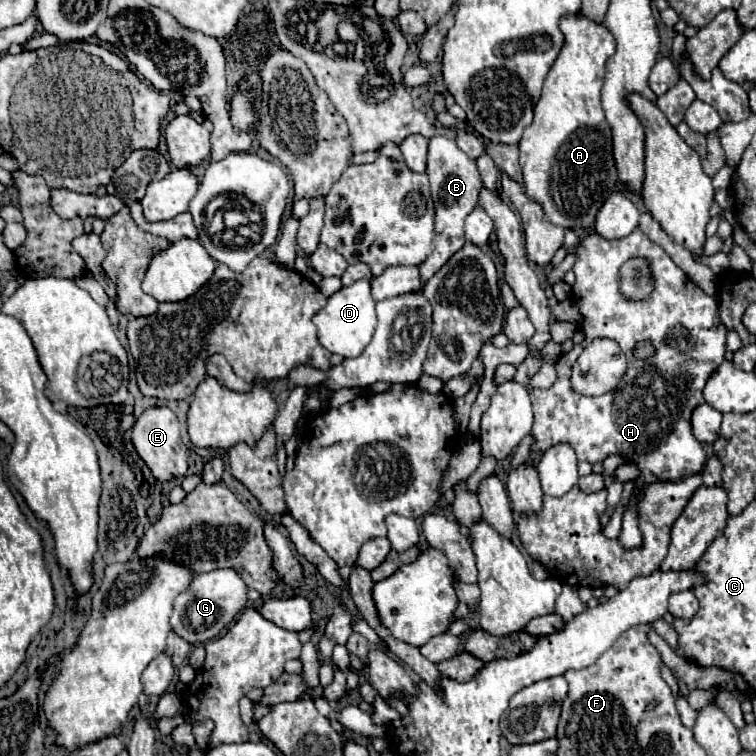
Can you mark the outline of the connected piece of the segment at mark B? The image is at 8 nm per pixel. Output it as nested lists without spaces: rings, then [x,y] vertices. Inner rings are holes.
[[[433,136],[429,140],[427,176],[429,176],[431,196],[435,202],[435,238],[433,238],[433,252],[425,262],[419,264],[421,286],[465,244],[463,220],[477,206],[479,188],[481,188],[481,178],[475,160],[471,160],[463,150],[459,150],[455,140],[449,140],[445,136]]]

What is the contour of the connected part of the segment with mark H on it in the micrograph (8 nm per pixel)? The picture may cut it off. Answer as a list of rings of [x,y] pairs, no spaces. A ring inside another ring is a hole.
[[[639,228],[617,240],[605,240],[593,232],[581,240],[575,254],[577,262],[573,272],[577,280],[573,284],[573,302],[583,316],[579,328],[585,332],[585,340],[575,344],[571,352],[565,352],[555,362],[559,378],[549,390],[529,390],[535,412],[533,452],[545,452],[555,444],[565,442],[575,450],[577,460],[589,464],[603,462],[611,454],[619,454],[627,464],[635,464],[639,476],[633,480],[635,490],[623,512],[619,534],[621,546],[631,550],[639,548],[643,542],[637,520],[637,504],[643,496],[643,488],[661,480],[679,482],[687,476],[699,474],[705,466],[705,450],[691,432],[691,412],[703,404],[705,382],[725,360],[727,328],[719,320],[715,298],[705,294],[695,282],[689,282],[669,254],[651,242]],[[631,256],[649,258],[651,268],[655,270],[655,290],[645,302],[627,300],[619,292],[619,266],[611,266],[611,260],[629,260]],[[603,336],[617,340],[629,360],[623,384],[603,396],[577,394],[569,382],[573,360],[595,338]],[[641,340],[649,340],[657,348],[653,358],[639,360],[633,356],[633,348]],[[677,348],[681,348],[681,352]],[[647,368],[651,368],[655,376],[649,378],[645,374]]]

